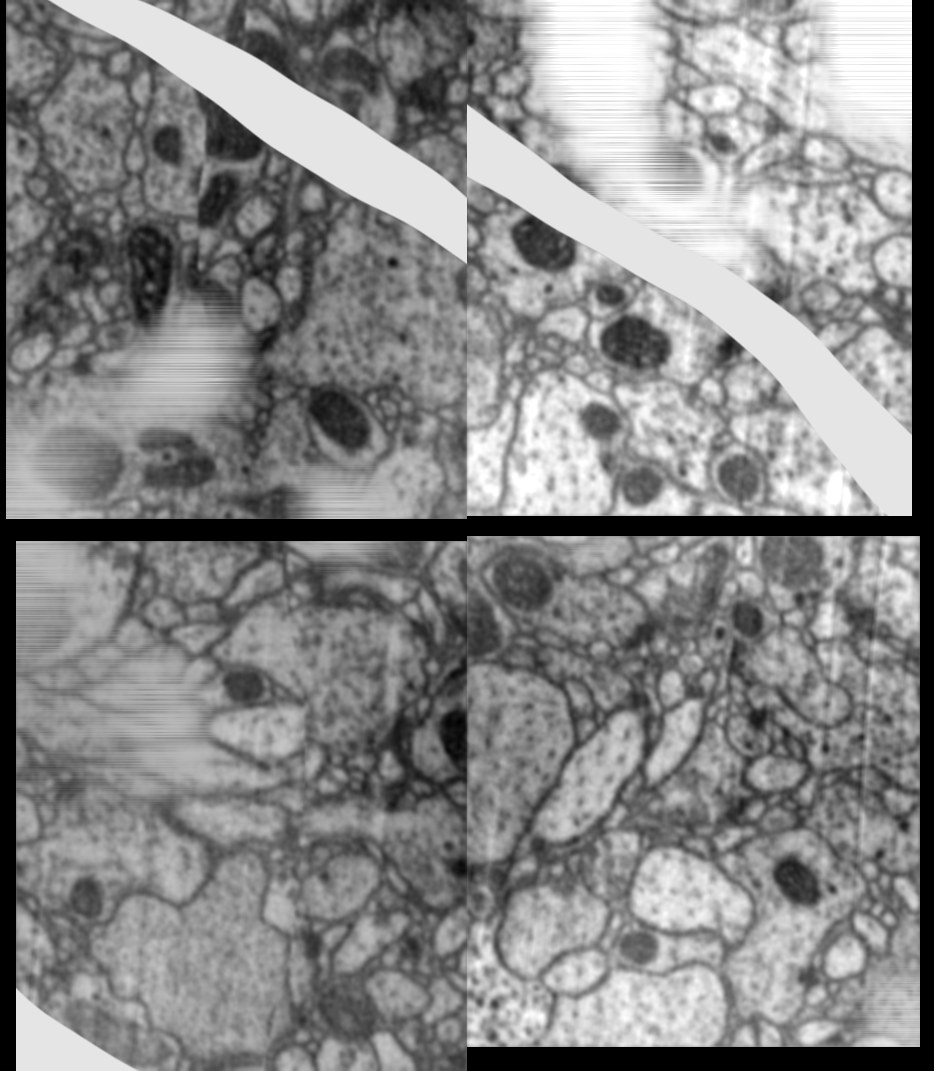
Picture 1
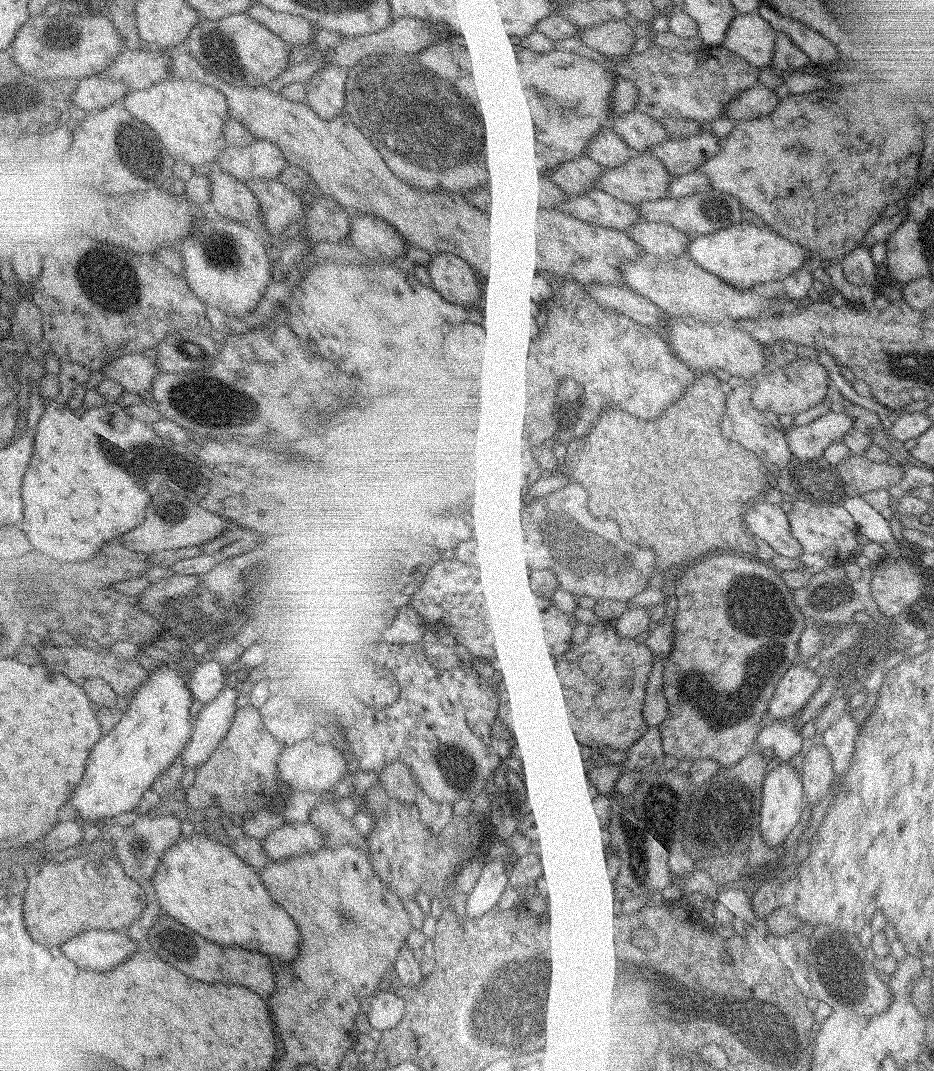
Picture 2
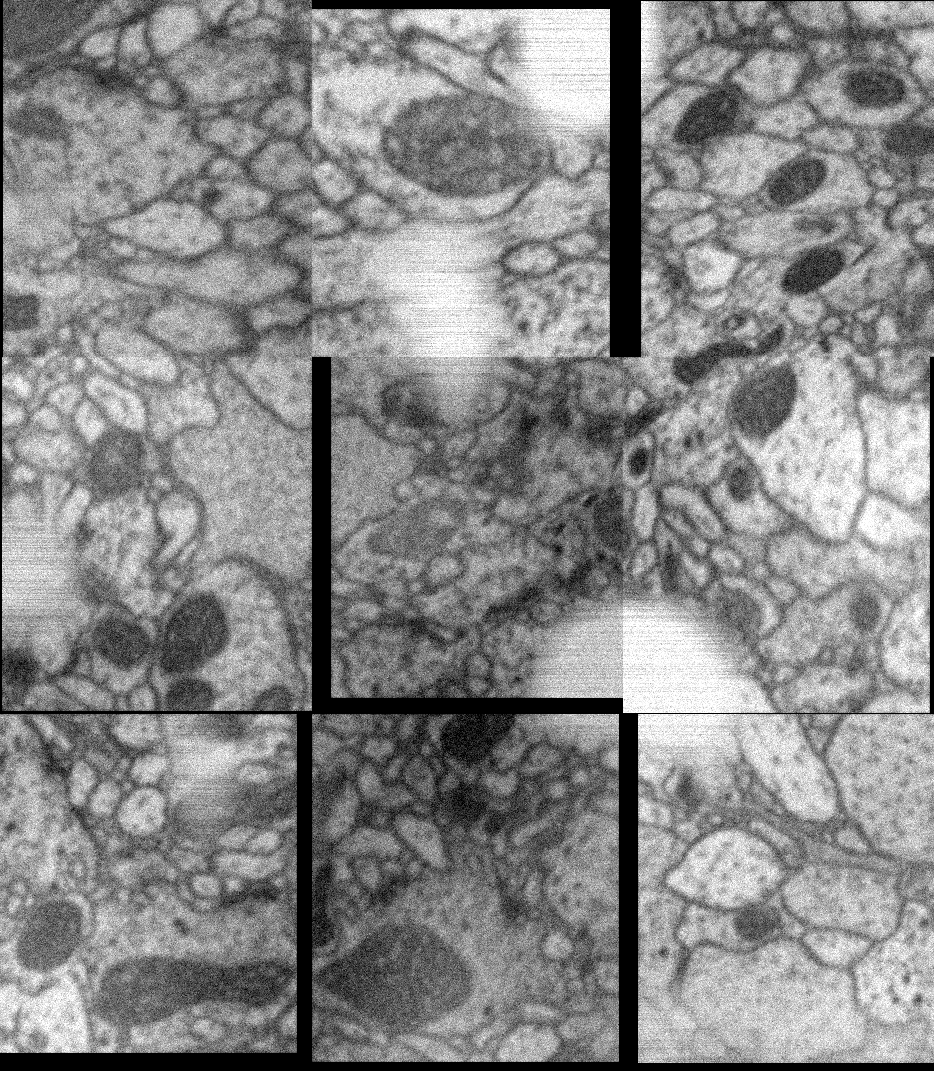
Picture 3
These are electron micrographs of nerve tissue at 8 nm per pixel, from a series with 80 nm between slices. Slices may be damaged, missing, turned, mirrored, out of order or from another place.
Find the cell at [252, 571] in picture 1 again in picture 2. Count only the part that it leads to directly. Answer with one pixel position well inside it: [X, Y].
[753, 104]

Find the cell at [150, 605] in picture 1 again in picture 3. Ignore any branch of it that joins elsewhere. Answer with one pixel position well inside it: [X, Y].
[288, 115]

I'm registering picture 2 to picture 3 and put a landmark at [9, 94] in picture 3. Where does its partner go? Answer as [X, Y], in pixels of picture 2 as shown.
[917, 107]

